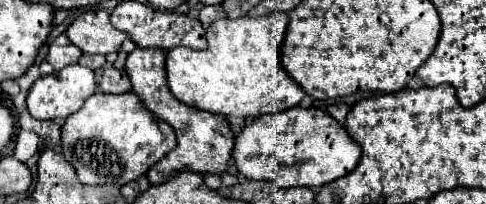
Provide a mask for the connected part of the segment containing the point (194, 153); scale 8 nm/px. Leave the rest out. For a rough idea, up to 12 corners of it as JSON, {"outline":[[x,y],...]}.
{"outline":[[165,50],[127,58],[133,92],[169,122],[177,146],[147,178],[225,174],[235,136],[221,114],[179,102]]}

